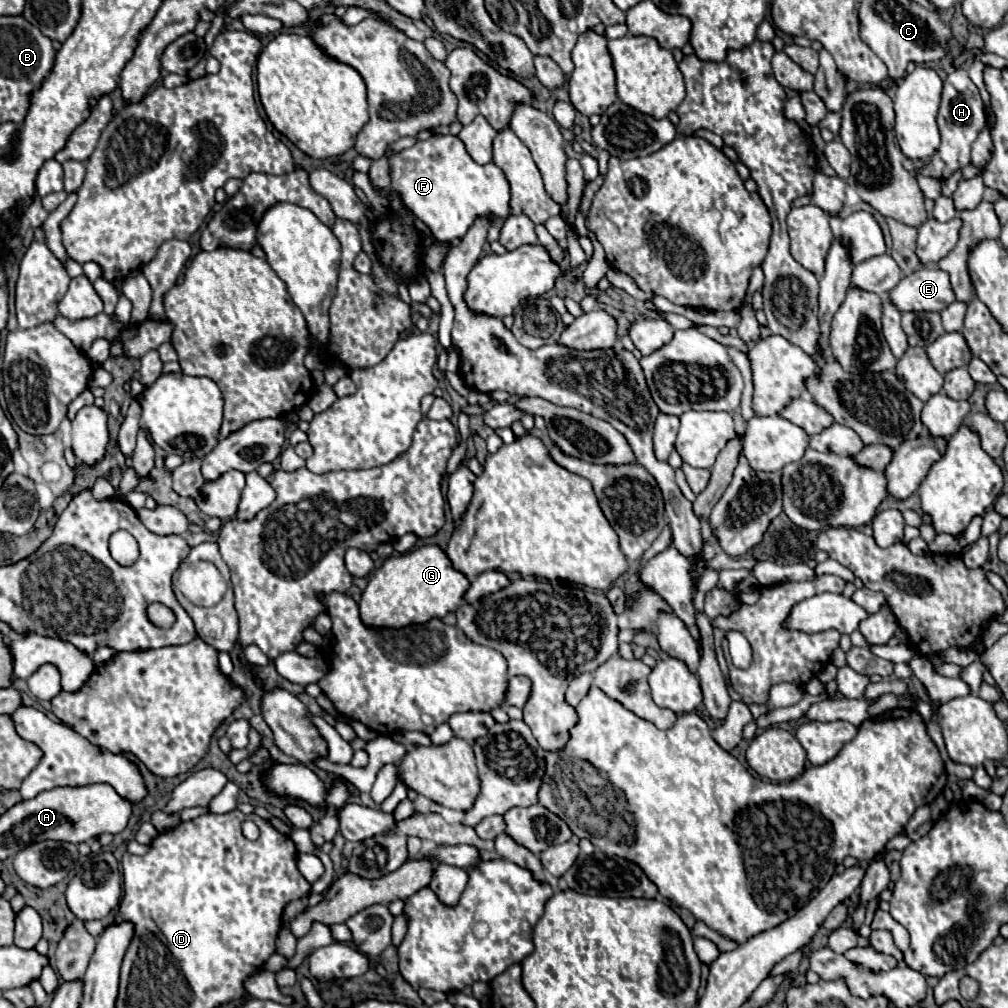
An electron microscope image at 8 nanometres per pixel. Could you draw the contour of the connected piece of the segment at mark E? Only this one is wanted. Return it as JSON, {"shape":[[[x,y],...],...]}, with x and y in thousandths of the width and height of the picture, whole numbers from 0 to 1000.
{"shape":[[[916,265],[898,273],[886,289],[882,289],[882,301],[894,311],[898,309],[936,309],[947,299],[941,273],[928,265]]]}

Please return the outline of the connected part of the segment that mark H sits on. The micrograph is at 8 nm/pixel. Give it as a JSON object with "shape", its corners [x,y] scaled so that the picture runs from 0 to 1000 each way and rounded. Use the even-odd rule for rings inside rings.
{"shape":[[[947,68],[941,72],[941,76],[936,82],[936,96],[934,96],[934,106],[930,114],[930,126],[934,132],[934,144],[928,150],[928,156],[914,168],[910,168],[912,174],[926,176],[932,180],[941,178],[947,170],[959,166],[963,162],[963,144],[977,126],[977,110],[975,110],[975,100],[971,94],[971,88],[967,82],[961,78],[957,68]]]}

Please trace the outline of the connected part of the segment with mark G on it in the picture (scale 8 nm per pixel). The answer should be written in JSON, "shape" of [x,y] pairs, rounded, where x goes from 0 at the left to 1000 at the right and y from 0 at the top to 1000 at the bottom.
{"shape":[[[422,541],[406,549],[382,555],[382,561],[378,561],[368,570],[356,596],[358,616],[364,622],[398,624],[404,620],[424,618],[432,612],[439,614],[443,608],[453,604],[463,584],[463,572],[449,564],[445,553],[434,541]]]}

